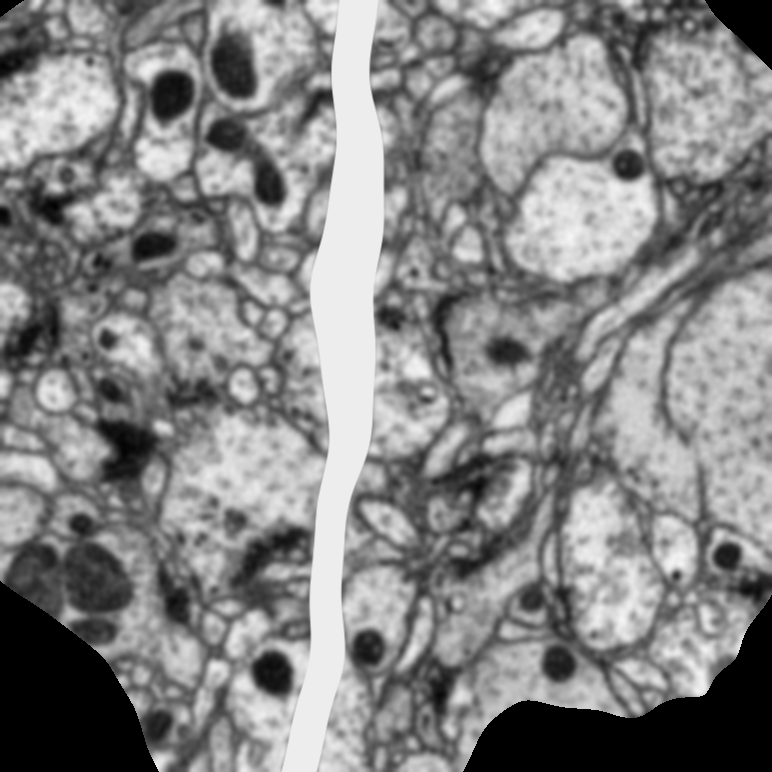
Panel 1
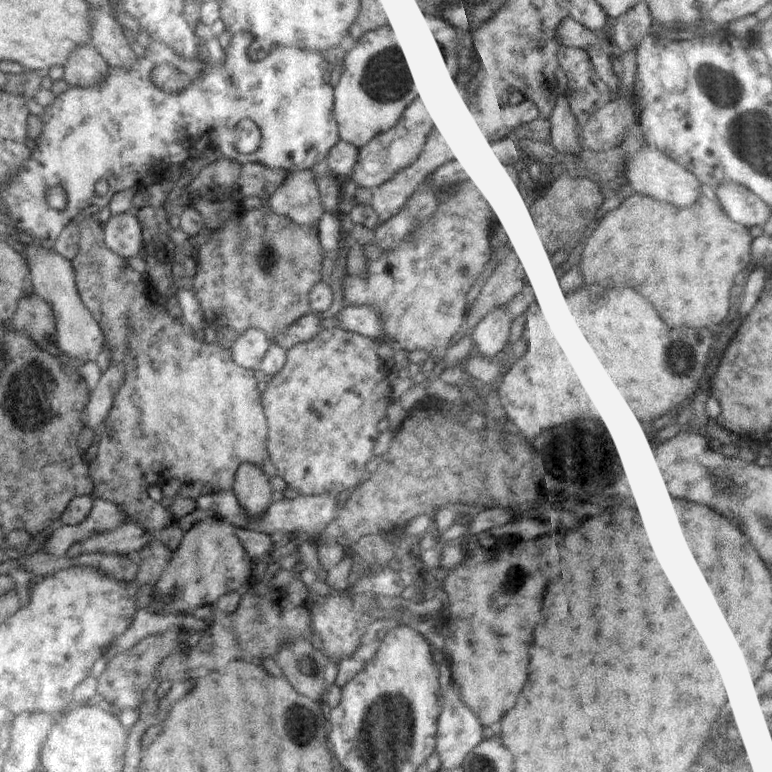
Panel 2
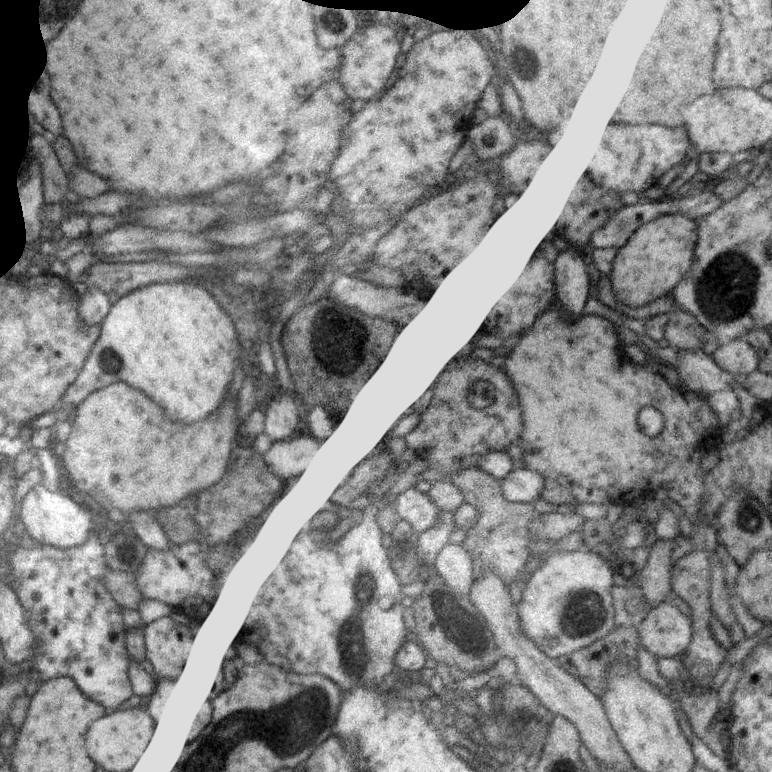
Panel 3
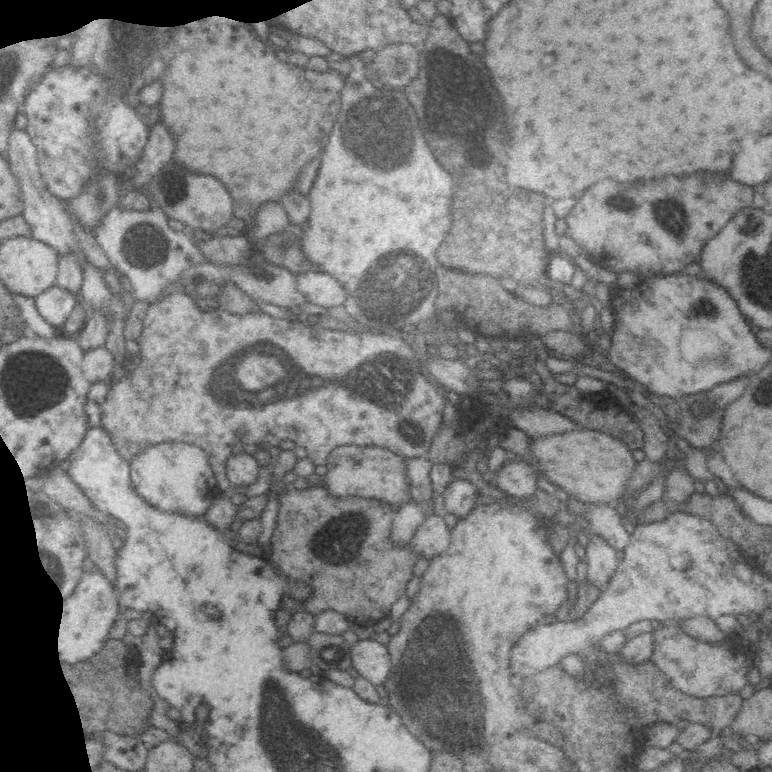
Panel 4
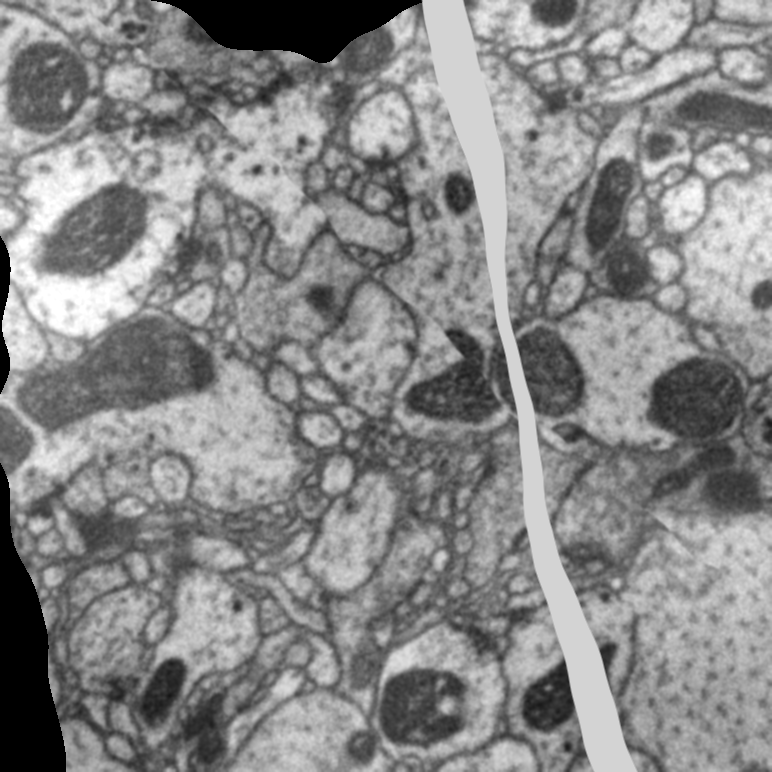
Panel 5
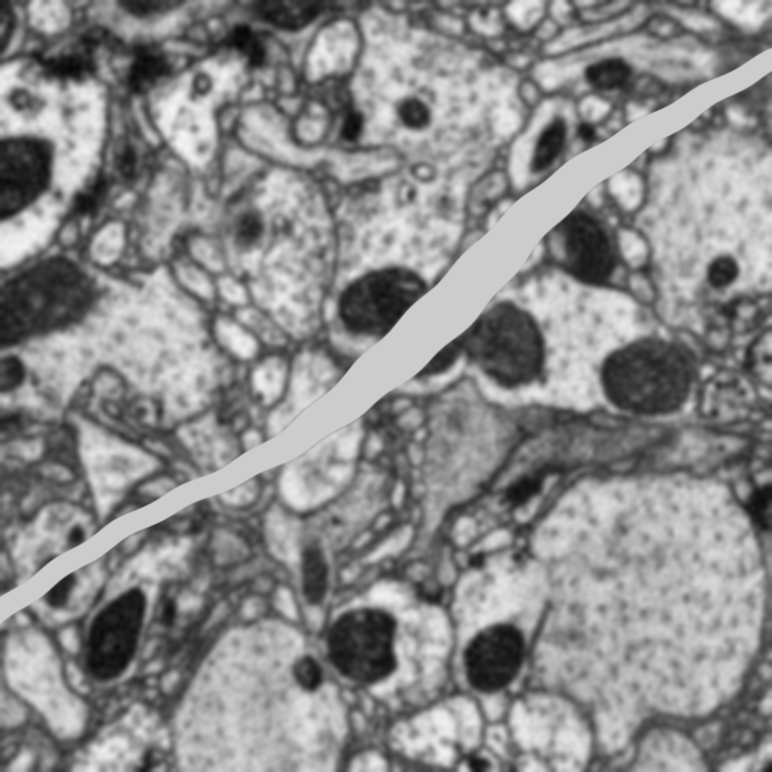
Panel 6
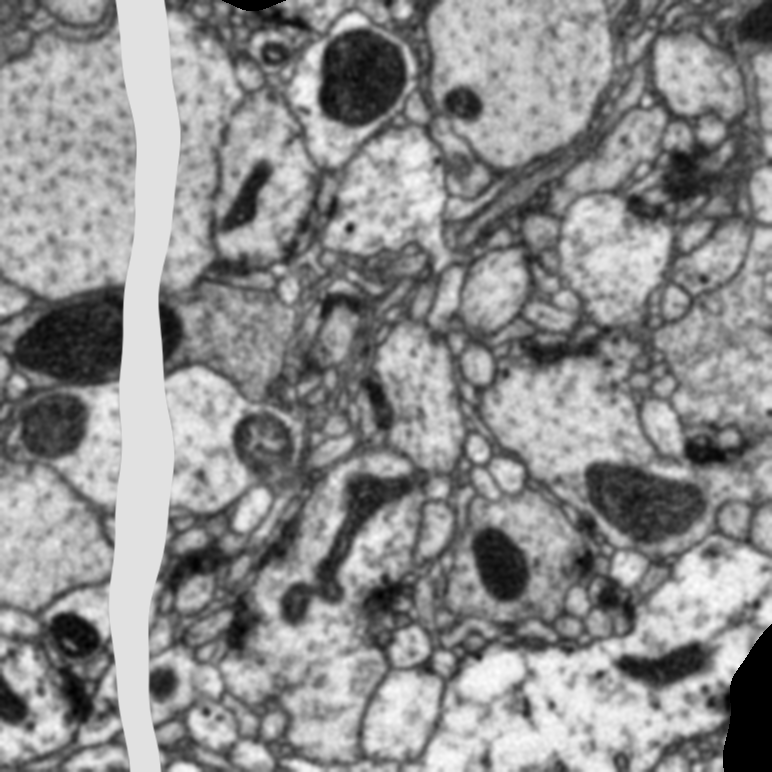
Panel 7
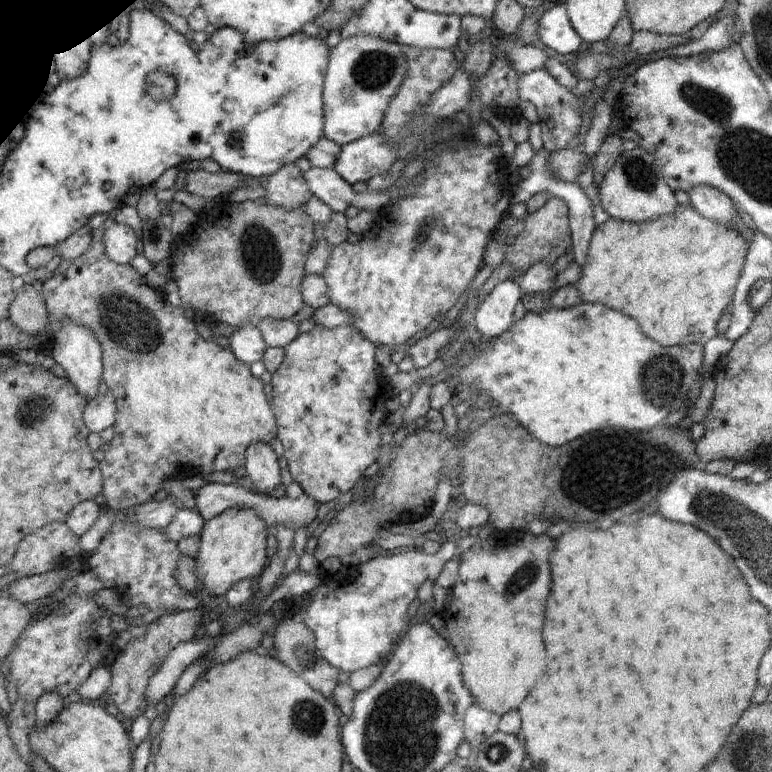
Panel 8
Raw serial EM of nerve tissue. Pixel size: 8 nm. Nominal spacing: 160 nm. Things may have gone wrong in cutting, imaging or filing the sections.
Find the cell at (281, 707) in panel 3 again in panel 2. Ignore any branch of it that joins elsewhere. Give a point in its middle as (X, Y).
(519, 50)

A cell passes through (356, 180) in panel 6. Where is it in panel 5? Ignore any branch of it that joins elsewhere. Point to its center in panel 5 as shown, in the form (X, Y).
(342, 219)

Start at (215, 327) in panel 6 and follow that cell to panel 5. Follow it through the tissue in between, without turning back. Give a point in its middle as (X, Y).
(318, 429)

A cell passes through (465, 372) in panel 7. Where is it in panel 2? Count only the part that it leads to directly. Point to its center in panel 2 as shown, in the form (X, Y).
(252, 487)

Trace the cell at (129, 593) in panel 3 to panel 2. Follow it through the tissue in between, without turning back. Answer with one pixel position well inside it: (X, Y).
(607, 128)

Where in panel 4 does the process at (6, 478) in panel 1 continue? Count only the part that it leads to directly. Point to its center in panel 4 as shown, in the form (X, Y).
(679, 567)

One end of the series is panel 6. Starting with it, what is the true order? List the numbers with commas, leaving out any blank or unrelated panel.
6, 5, 4, 7, 8, 2, 1, 3

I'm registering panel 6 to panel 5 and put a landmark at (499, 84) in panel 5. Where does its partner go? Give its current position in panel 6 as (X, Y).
(428, 32)

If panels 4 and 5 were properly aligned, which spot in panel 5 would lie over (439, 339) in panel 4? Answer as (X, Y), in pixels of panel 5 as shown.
(496, 443)

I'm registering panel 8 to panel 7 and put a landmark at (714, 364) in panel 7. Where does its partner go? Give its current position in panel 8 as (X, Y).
(40, 451)

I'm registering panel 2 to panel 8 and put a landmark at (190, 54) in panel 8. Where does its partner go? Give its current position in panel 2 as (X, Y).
(205, 51)

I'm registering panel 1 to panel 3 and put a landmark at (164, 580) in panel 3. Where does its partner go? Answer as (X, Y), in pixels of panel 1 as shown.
(434, 61)

